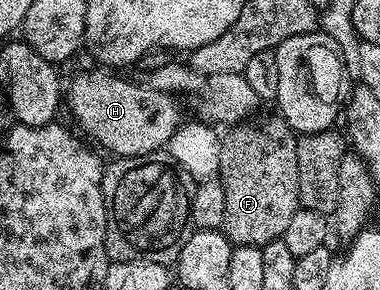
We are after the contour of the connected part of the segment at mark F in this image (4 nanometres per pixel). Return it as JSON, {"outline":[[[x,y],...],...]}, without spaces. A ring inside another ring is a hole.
{"outline":[[[273,113],[269,119],[260,119],[257,123],[253,121],[241,121],[231,128],[232,131],[227,136],[226,134],[220,141],[220,170],[218,178],[220,184],[226,189],[226,217],[224,218],[224,226],[222,228],[225,235],[228,236],[229,241],[238,247],[242,245],[254,245],[255,247],[264,248],[266,244],[275,239],[283,239],[286,229],[290,226],[290,221],[294,217],[294,213],[299,211],[300,194],[298,193],[298,149],[296,148],[296,140],[298,138],[297,132],[293,131],[288,126],[287,121],[279,114]]]}

